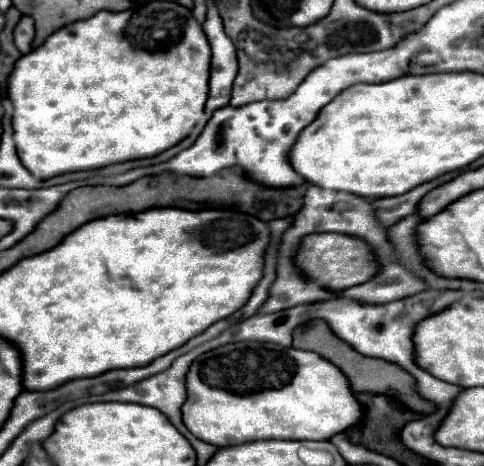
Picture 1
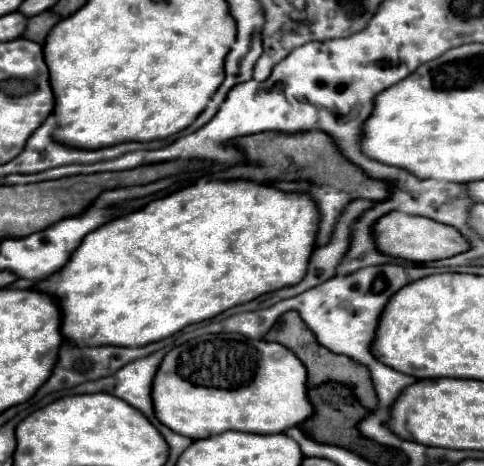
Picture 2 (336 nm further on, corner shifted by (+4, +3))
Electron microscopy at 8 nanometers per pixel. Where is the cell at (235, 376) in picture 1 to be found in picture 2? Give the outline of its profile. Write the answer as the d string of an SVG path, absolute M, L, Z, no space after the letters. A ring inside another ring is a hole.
M226 332L204 334L172 348L154 376L152 402L156 418L164 426L192 440L222 434L226 430L278 434L300 424L312 414L312 406L306 396L306 368L286 346L266 340L248 340L240 334Z

